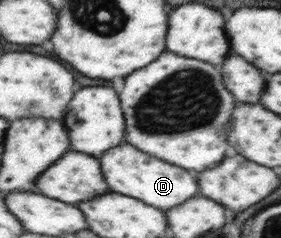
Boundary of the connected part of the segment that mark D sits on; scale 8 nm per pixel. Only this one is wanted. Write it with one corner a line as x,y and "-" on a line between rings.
120,145
120,147
104,153
100,157
100,167
104,167
104,179
108,179
108,187
112,187
112,191
120,191
120,195
132,195
134,199
144,199
144,203
151,204
152,207
160,207
160,209
179,206
181,203
186,202
187,199
194,197
199,189
198,185
196,185
198,180
190,175
191,171
184,171
184,169
180,169
176,165
170,165
170,163
164,163
164,161
156,159
156,157
144,155
144,153
136,151
130,145

